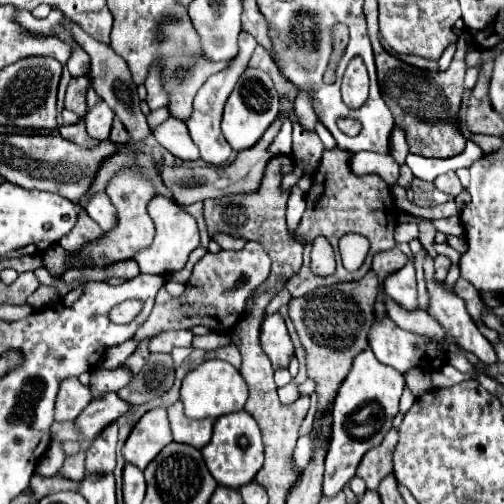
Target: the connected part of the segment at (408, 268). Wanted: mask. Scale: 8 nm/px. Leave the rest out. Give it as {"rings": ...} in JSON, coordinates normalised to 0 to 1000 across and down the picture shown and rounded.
{"rings":[[[810,516],[810,524],[794,540],[778,540],[770,556],[762,556],[762,575],[774,591],[794,599],[806,615],[825,611],[825,536],[821,516]]]}

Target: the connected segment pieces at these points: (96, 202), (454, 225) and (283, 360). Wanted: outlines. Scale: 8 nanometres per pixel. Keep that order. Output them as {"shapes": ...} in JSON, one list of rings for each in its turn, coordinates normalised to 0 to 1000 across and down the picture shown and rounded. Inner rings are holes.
{"shapes":[[[[190,381],[171,393],[171,421],[175,429],[210,460],[230,444],[230,413],[222,409],[210,381]]],[[[909,429],[857,437],[857,444],[865,448],[865,456],[869,456],[869,460],[881,460],[881,464],[901,464],[901,468],[921,464],[921,452],[917,452],[917,440],[913,440],[913,433],[909,433]]],[[[540,623],[524,631],[516,651],[516,683],[520,683],[520,694],[532,702],[532,710],[540,714],[544,730],[571,726],[571,710],[579,706],[583,687],[575,679],[567,643],[556,623]]]]}

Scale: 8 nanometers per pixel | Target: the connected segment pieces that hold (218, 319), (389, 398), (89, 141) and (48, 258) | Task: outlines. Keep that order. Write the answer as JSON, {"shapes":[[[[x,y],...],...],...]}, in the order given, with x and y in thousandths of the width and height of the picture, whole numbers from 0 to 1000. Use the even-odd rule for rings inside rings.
{"shapes":[[[[488,480],[488,488],[472,500],[468,496],[437,496],[433,504],[413,500],[385,528],[385,540],[369,563],[369,579],[357,591],[341,591],[325,571],[317,571],[294,635],[270,655],[270,679],[290,667],[310,667],[313,659],[325,659],[325,655],[361,655],[361,651],[381,651],[381,647],[397,647],[397,643],[413,647],[425,659],[456,659],[456,651],[464,651],[468,639],[480,631],[488,591],[516,567],[516,560],[528,556],[532,544],[536,544],[536,512],[512,480]]],[[[734,690],[714,698],[714,706],[706,706],[663,794],[659,865],[651,881],[639,984],[663,988],[706,940],[706,925],[718,913],[718,905],[758,877],[758,869],[778,849],[778,829],[790,821],[790,798],[798,774],[802,774],[802,746],[778,726],[766,726],[754,714],[746,714]]],[[[155,242],[155,246],[143,246],[143,250],[119,250],[115,262],[119,262],[119,270],[127,270],[131,278],[139,278],[139,282],[163,290],[163,294],[183,294],[183,290],[194,286],[194,278],[187,278],[187,274],[179,274],[179,270],[171,266],[167,242]]],[[[115,484],[99,488],[99,492],[83,504],[87,528],[95,532],[95,540],[99,540],[103,548],[123,548],[123,540],[131,536],[131,528],[127,528],[127,512],[131,512],[131,508],[135,508],[135,500],[131,500],[127,492],[119,492]]]]}

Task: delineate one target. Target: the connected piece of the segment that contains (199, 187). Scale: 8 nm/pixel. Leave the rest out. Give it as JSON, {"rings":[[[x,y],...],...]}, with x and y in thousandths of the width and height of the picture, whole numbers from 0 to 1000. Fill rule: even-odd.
{"rings":[[[544,238],[532,254],[532,262],[524,262],[524,270],[492,298],[476,302],[468,310],[468,317],[460,325],[448,325],[448,329],[385,329],[385,333],[373,333],[373,329],[345,329],[345,333],[325,333],[321,337],[321,353],[329,361],[329,369],[341,377],[341,393],[369,409],[369,405],[381,405],[381,401],[393,401],[393,397],[409,397],[409,393],[437,393],[437,389],[448,389],[448,385],[480,385],[480,381],[504,381],[520,357],[520,345],[524,345],[524,333],[528,333],[528,321],[536,317],[528,310],[528,294],[536,290],[540,274],[548,270],[548,262],[556,258],[556,246],[560,238]]]}

